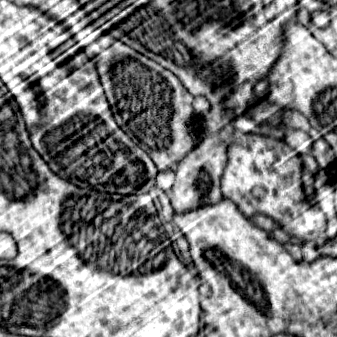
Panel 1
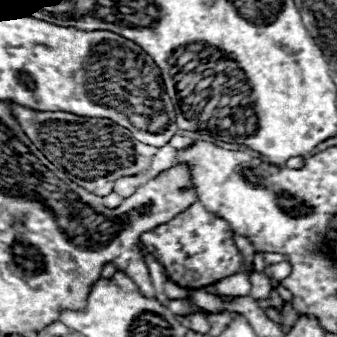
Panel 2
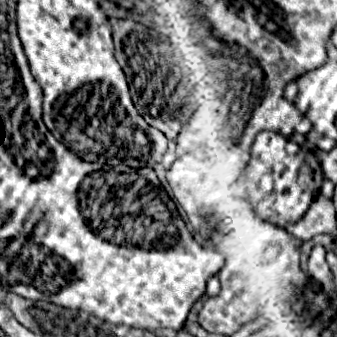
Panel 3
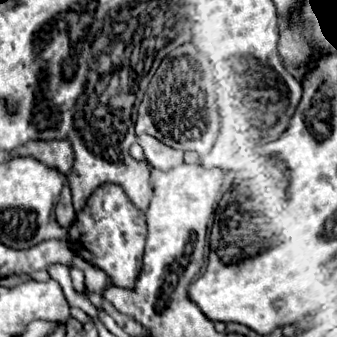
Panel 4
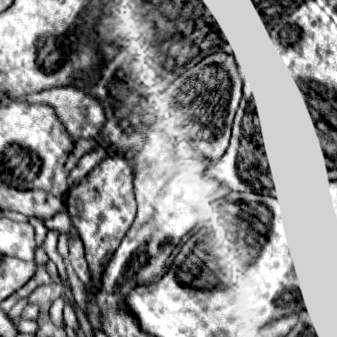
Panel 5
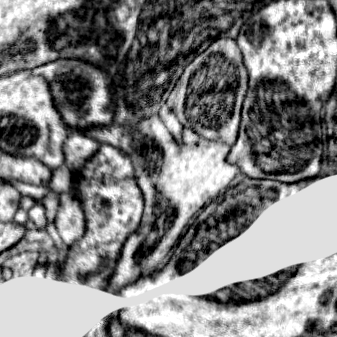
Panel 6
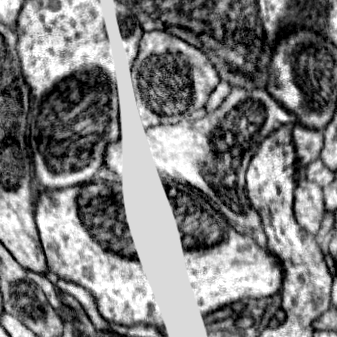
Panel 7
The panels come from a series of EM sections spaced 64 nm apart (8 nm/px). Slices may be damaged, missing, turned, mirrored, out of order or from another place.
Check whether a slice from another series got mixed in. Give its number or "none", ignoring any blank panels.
none

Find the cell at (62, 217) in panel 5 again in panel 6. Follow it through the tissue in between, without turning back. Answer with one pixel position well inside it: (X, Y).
(38, 193)

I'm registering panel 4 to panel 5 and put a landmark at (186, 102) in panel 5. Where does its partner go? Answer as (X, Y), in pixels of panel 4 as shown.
(160, 110)

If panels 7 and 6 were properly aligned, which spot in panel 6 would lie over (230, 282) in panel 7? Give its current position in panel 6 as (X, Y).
(163, 322)

